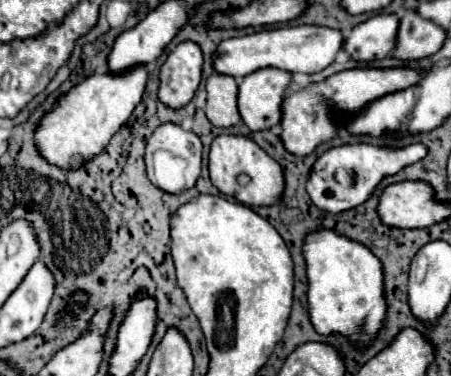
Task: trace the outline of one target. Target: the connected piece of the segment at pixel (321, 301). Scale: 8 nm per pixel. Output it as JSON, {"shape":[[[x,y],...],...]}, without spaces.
{"shape":[[[317,231],[305,239],[309,279],[309,317],[323,335],[343,333],[359,347],[369,347],[385,319],[381,261],[361,243],[353,243],[335,231]]]}

